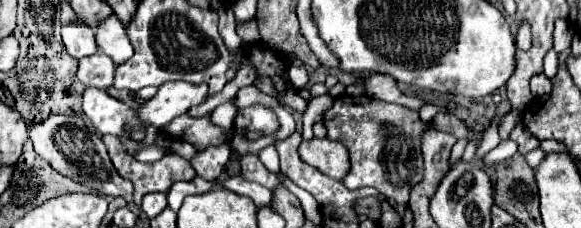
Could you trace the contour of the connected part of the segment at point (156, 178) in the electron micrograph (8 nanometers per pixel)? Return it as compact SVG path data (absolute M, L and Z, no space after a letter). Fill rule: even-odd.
M103 136L103 142L107 146L107 152L111 156L111 162L115 170L133 182L135 186L135 206L140 207L143 196L149 192L167 192L173 182L179 180L191 180L195 178L195 170L191 164L177 156L177 154L167 154L159 162L153 164L141 164L137 162L123 146L117 136Z

